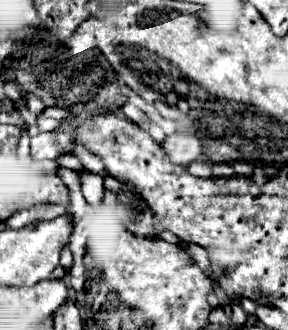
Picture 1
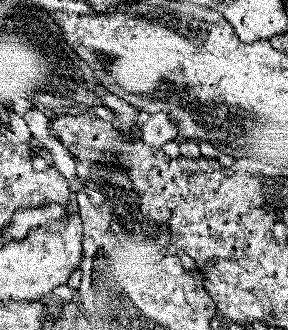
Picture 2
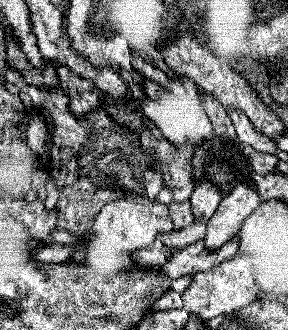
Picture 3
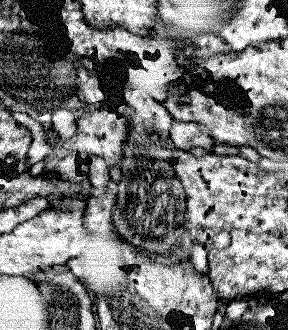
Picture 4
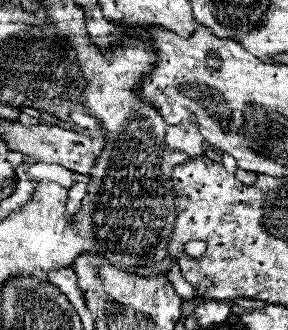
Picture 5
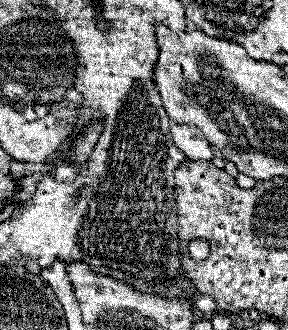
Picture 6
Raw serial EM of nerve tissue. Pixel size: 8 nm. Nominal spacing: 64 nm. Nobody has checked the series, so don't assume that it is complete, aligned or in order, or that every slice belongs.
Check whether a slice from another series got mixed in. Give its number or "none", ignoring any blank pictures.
3

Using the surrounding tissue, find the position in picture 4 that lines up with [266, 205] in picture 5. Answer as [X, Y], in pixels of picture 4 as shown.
[286, 193]

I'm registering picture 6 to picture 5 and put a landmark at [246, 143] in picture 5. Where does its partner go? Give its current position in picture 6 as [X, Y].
[255, 152]

